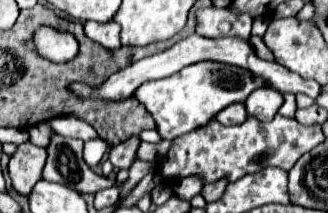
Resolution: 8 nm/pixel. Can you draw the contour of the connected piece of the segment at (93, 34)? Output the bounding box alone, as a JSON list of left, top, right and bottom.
[85,21,119,49]

